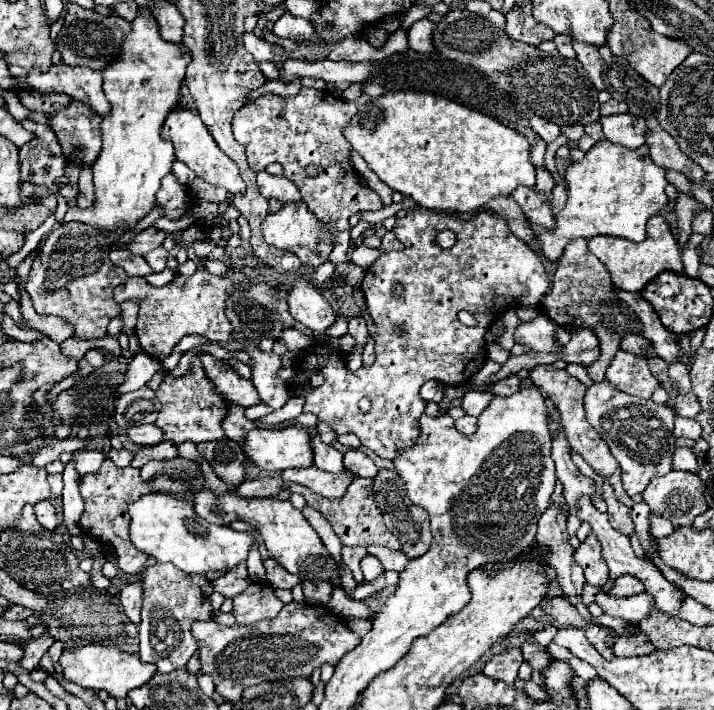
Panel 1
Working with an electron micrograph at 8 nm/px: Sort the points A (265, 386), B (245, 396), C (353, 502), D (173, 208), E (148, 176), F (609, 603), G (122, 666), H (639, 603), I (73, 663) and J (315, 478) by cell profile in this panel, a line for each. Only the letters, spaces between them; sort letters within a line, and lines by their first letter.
A
B
C
D
E
F H
G I
J

